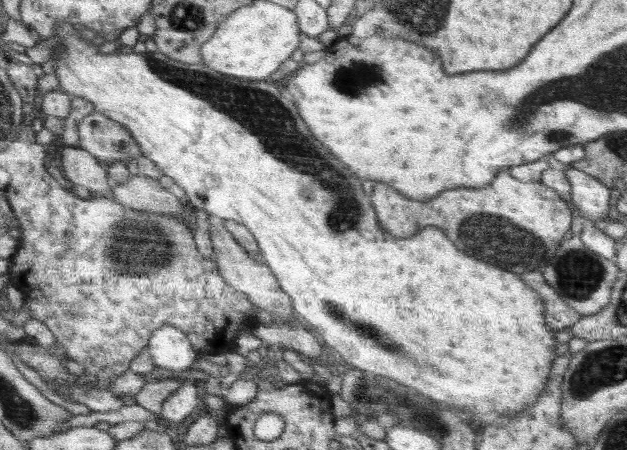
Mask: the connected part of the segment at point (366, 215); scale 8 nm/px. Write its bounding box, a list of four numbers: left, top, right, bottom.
[55,23,555,423]

